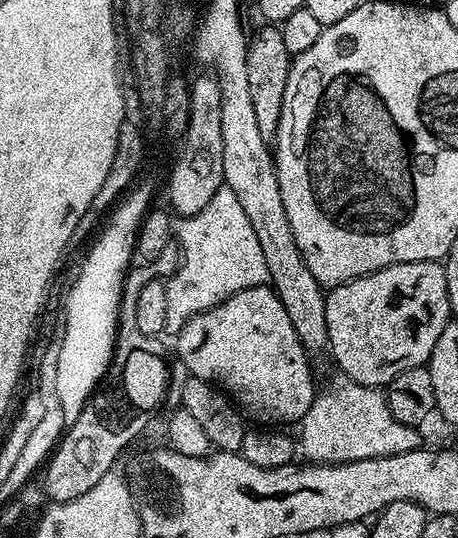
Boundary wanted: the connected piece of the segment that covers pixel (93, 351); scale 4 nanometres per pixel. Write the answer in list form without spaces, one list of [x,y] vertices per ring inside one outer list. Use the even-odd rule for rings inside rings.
[[[141,185],[138,189],[130,188],[116,202],[115,208],[108,214],[109,233],[102,238],[101,245],[92,242],[88,246],[79,275],[67,291],[67,331],[63,335],[56,367],[57,395],[67,427],[73,425],[82,414],[85,402],[96,392],[97,385],[112,361],[113,343],[119,336],[117,312],[121,309],[121,288],[125,285],[125,268],[128,267],[129,260],[134,260],[137,232],[141,230],[141,221],[151,208],[149,200],[152,197],[152,187]]]

